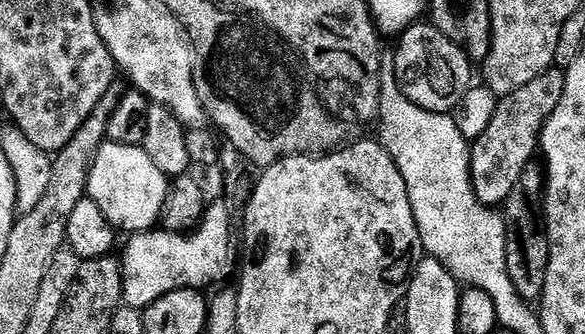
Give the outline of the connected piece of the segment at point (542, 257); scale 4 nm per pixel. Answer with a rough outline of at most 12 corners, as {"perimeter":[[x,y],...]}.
{"perimeter":[[521,173],[501,208],[505,269],[528,305],[542,299],[549,237],[545,177]]}

